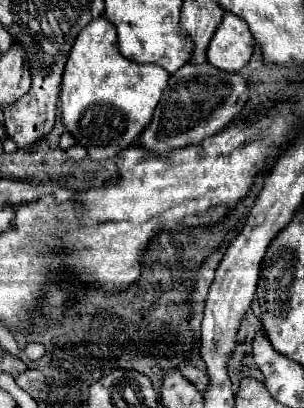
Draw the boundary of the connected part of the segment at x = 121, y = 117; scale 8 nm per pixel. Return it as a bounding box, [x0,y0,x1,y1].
[59,17,169,159]

